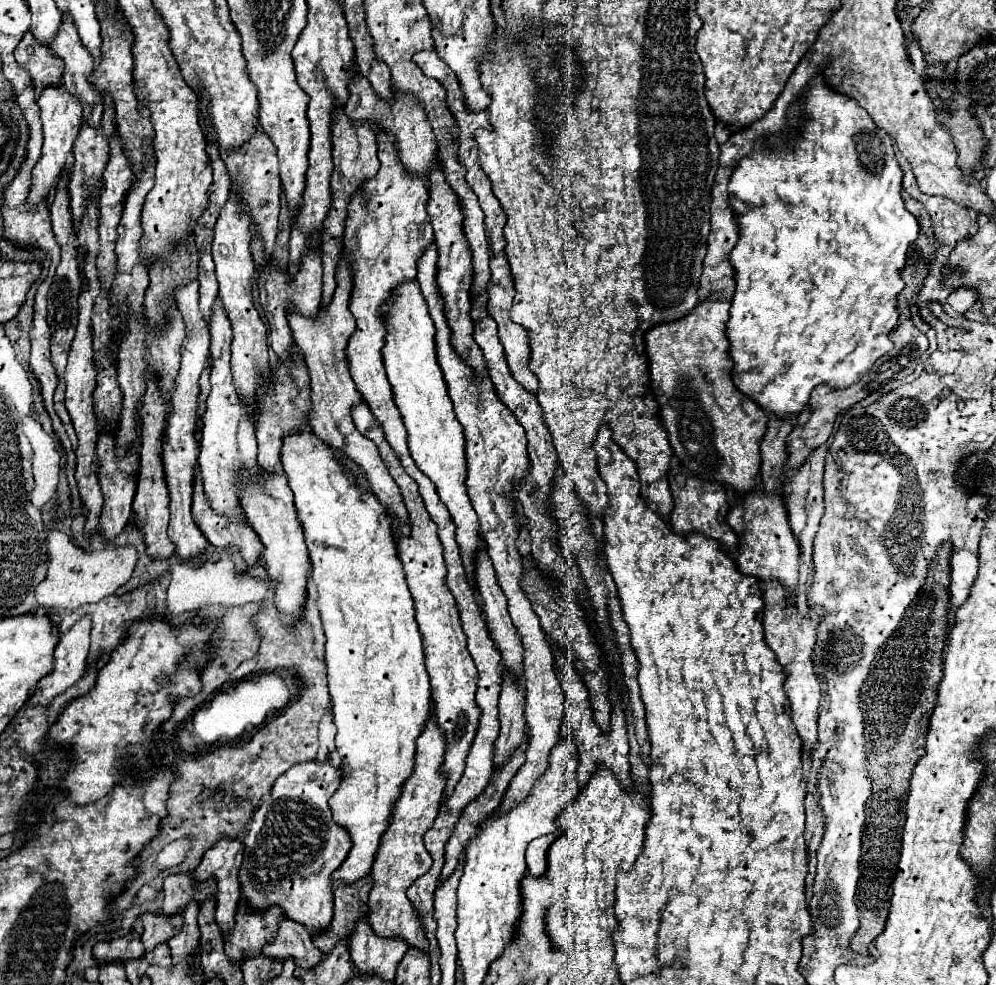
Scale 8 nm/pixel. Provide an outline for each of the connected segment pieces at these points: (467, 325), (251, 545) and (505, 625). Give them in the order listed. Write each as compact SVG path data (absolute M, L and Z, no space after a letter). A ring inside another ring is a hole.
M437 161L437 169L429 175L429 187L431 187L431 197L429 197L429 217L435 233L435 243L439 247L439 261L437 261L437 285L439 291L445 299L445 315L447 321L453 329L451 343L455 351L461 355L461 359L475 369L477 375L485 375L485 359L477 343L473 341L473 321L469 317L469 289L471 289L471 277L473 277L473 265L469 257L469 243L465 241L465 233L461 233L461 205L457 205L457 197L453 189L449 189L449 183L445 181L445 173L441 173L441 161Z
M195 465L195 493L193 493L193 519L197 527L203 531L207 541L215 545L217 549L237 547L241 551L241 557L253 565L259 561L263 545L257 537L257 533L251 529L251 525L245 521L245 525L237 525L237 521L225 521L225 517L217 517L213 509L209 509L209 501L205 501L205 491L201 489L201 477L197 477L197 465Z
M481 549L477 555L477 589L483 599L483 611L487 617L487 627L491 633L491 639L501 651L503 665L507 671L515 675L523 675L523 647L519 641L519 635L509 619L507 613L507 599L495 581L491 559L487 557L487 551Z

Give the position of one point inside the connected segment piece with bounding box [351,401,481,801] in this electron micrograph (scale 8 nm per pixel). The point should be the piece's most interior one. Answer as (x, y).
(452, 673)

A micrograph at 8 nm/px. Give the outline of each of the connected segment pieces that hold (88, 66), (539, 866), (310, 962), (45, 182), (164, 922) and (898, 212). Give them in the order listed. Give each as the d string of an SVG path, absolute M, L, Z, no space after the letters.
M63 19L61 23L61 33L53 37L49 45L63 61L65 61L65 71L63 71L63 87L71 95L79 95L81 91L87 91L89 85L89 75L93 71L93 61L89 61L89 53L81 49L81 41L77 41L77 29L69 25L69 21Z
M551 833L551 835L539 837L533 843L529 843L529 847L527 847L527 869L531 875L539 877L547 871L547 851L549 851L549 845L555 841L555 837L557 837L557 833Z
M285 917L279 919L279 931L273 943L263 947L263 955L265 957L273 957L277 961L287 961L293 959L297 967L313 967L317 965L317 961L321 961L321 951L311 943L311 935L309 931L299 925L293 923Z
M49 85L49 89L43 89L39 99L37 99L39 107L41 107L41 121L43 121L43 153L41 159L37 161L35 169L33 169L33 183L31 183L31 193L29 193L29 205L37 205L39 201L47 199L53 185L57 185L61 171L65 169L65 165L69 163L69 155L73 149L73 143L77 139L79 133L79 121L83 119L83 109L81 103L77 101L77 97L69 97L69 93L65 93L65 89L61 87L53 87Z
M145 913L143 917L143 933L141 933L141 941L145 945L145 951L153 951L159 943L167 943L169 937L173 937L175 933L181 931L181 917L173 915L167 917L163 913Z
M815 75L809 81L805 93L793 105L789 105L787 121L789 121L789 131L793 133L791 143L787 143L789 139L781 139L775 135L769 135L763 141L757 141L751 155L739 159L729 179L729 195L731 195L729 207L737 215L737 225L739 225L739 241L729 253L729 261L735 269L735 295L731 303L731 317L727 321L727 337L731 343L729 355L735 361L731 377L745 395L749 395L757 405L767 407L773 415L779 415L779 417L795 417L803 409L807 409L809 393L819 383L827 383L837 389L853 385L853 381L859 381L859 377L867 373L881 355L893 349L889 333L897 325L897 319L899 319L897 295L905 287L899 273L905 267L905 253L909 245L919 235L919 223L905 209L905 203L901 199L903 171L893 153L893 139L889 137L889 133L885 133L871 121L867 111L861 109L855 99L843 93L837 93L833 87L825 83L823 75Z

